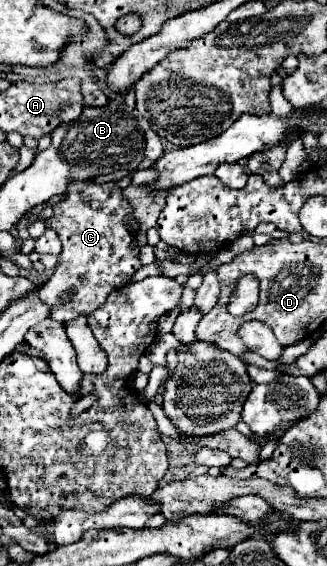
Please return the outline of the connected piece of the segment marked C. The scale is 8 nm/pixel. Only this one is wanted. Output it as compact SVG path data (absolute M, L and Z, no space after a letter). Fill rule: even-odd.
M84 179L68 183L64 199L54 205L54 215L44 221L62 241L54 275L40 287L40 301L50 305L50 319L66 323L80 315L90 315L142 267L138 241L126 227L126 219L132 213L134 209L116 181L96 183L94 179ZM62 295L68 295L68 299L60 301Z

